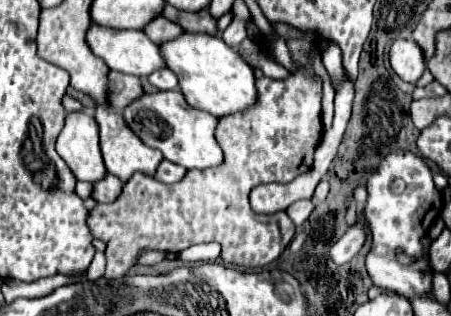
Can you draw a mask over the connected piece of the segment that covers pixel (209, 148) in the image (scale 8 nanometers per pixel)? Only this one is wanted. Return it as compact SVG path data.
M180 90L142 94L140 98L136 98L134 102L130 102L124 108L122 116L124 116L126 126L146 146L160 150L166 160L170 160L178 166L184 166L188 170L190 168L210 168L224 160L220 146L216 144L216 138L214 138L218 118L186 104Z

